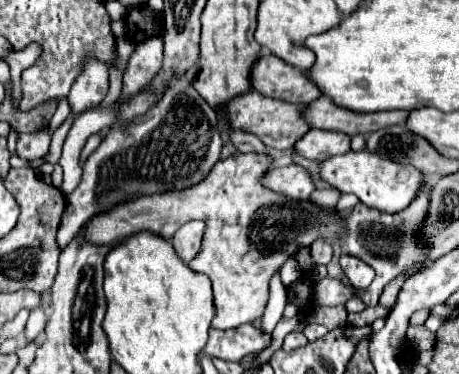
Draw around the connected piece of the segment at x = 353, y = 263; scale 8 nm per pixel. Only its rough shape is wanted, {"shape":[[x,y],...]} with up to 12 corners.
{"shape":[[340,257],[342,271],[356,289],[374,279],[372,267],[356,257]]}

